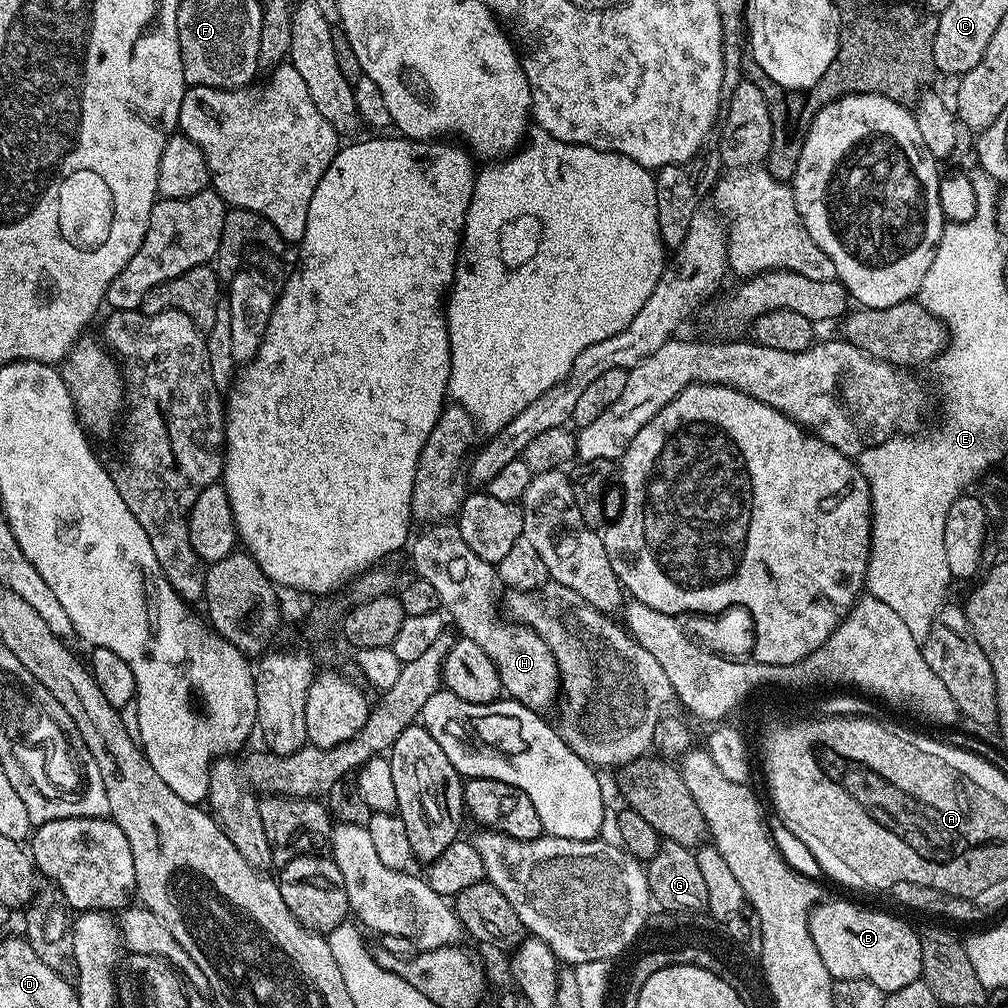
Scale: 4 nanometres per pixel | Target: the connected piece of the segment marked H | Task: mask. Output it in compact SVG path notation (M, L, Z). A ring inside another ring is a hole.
M441 522L423 529L420 537L413 539L412 568L417 577L430 586L440 599L440 608L456 623L455 631L463 639L472 640L496 663L503 691L511 699L543 713L557 703L560 695L558 662L546 642L529 625L513 622L503 615L496 616L496 588L498 572L486 563L466 542L460 533L459 523ZM452 615L452 616L451 616ZM504 619L504 620L503 620Z

